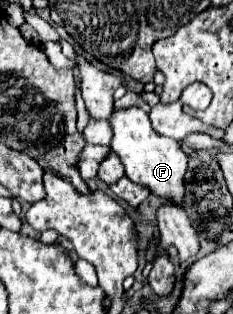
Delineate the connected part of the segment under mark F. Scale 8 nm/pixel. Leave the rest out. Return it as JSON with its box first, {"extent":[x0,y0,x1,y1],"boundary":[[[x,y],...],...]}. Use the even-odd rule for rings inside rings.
{"extent":[109,108,187,206],"boundary":[[[127,108],[117,110],[109,118],[113,128],[113,140],[111,150],[117,152],[125,166],[125,176],[147,188],[151,194],[175,204],[183,206],[185,200],[185,170],[187,170],[187,154],[183,152],[181,144],[177,140],[169,140],[165,136],[159,136],[149,122],[147,112],[141,108]]]}

